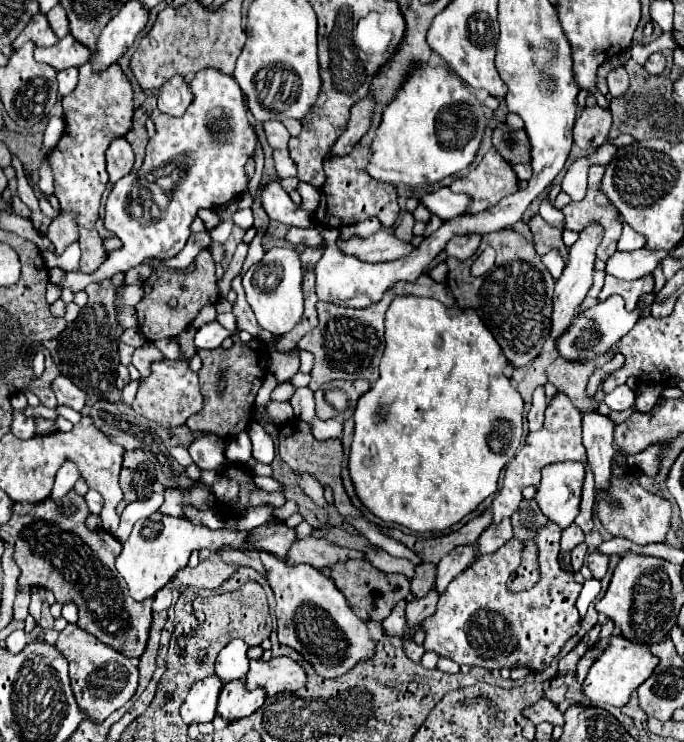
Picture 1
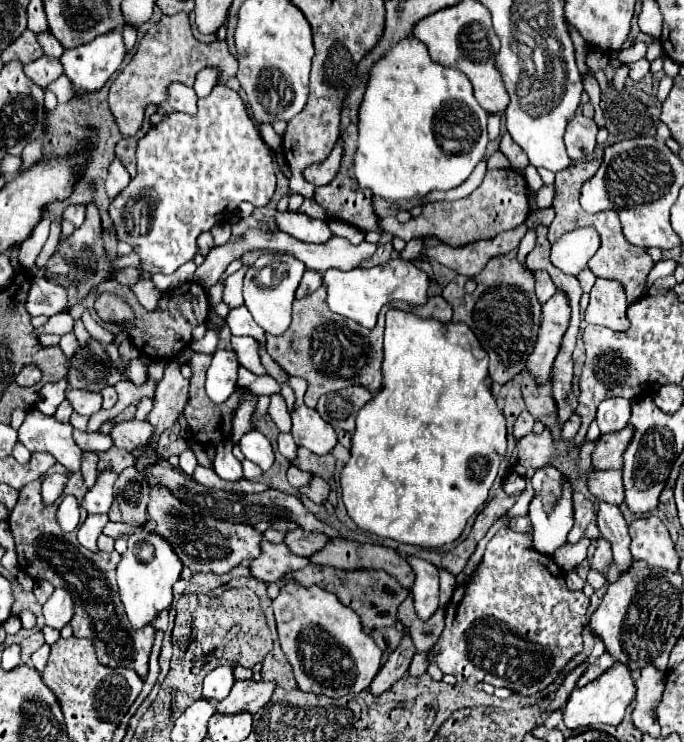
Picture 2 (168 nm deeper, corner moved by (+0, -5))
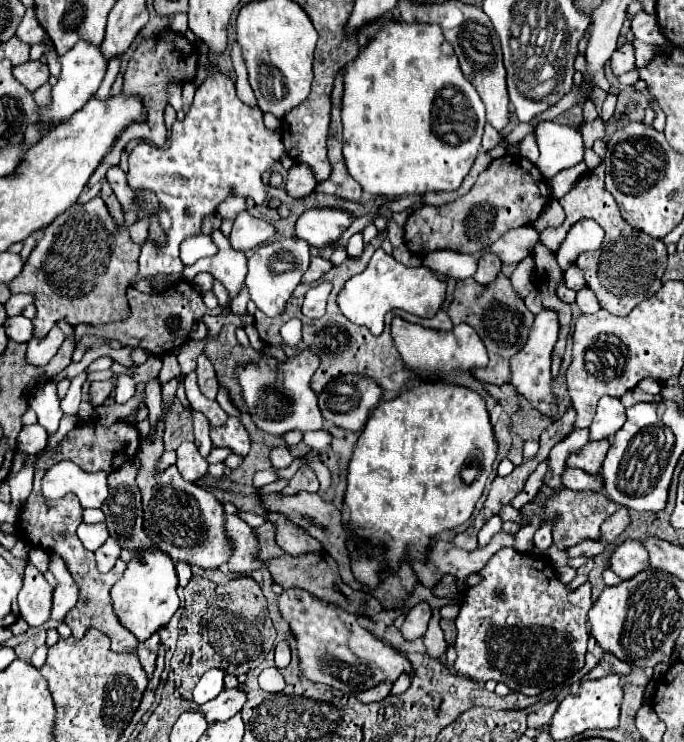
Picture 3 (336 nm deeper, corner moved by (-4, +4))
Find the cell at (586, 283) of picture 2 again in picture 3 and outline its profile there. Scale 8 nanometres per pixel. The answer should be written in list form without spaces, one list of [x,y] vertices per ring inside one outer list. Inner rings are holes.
[[[573,265],[564,273],[564,283],[569,289],[578,291],[585,286],[583,272],[579,267]]]

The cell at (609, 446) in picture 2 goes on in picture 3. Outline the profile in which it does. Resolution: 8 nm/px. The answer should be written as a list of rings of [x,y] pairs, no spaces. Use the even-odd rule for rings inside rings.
[[[607,439],[591,441],[591,443],[587,443],[585,447],[581,447],[579,451],[575,451],[567,457],[567,467],[579,467],[585,473],[597,477],[599,475],[599,465],[603,463],[603,457],[605,457],[607,449],[609,449]]]

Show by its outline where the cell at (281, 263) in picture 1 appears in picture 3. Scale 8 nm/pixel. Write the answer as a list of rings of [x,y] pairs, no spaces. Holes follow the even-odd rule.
[[[289,237],[289,239],[275,239],[271,243],[265,243],[255,249],[253,257],[249,259],[249,273],[245,279],[245,285],[249,289],[249,295],[253,303],[269,317],[277,317],[283,313],[283,307],[287,305],[287,299],[291,297],[293,289],[301,283],[303,273],[309,267],[309,245],[303,239]]]

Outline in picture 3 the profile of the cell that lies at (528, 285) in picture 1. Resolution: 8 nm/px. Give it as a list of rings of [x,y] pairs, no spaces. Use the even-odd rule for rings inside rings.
[[[499,275],[491,285],[479,285],[473,279],[457,283],[455,301],[449,307],[449,317],[453,323],[471,325],[483,339],[489,351],[489,365],[485,369],[471,369],[473,377],[493,385],[509,383],[509,359],[523,347],[533,325],[533,313],[525,307],[523,299],[513,291],[511,281],[505,275]]]

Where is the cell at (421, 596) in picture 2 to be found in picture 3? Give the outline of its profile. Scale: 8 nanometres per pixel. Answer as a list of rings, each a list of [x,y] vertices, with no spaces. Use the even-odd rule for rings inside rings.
[[[419,603],[411,609],[411,613],[407,615],[403,627],[401,627],[401,633],[403,633],[403,639],[405,641],[413,641],[413,639],[419,639],[425,635],[427,631],[427,623],[431,619],[431,609],[427,603]]]

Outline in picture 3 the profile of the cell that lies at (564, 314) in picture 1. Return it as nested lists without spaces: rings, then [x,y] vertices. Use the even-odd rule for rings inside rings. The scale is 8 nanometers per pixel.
[[[541,311],[535,321],[533,321],[533,329],[529,333],[527,343],[523,345],[523,349],[519,353],[515,353],[515,357],[511,357],[511,385],[513,389],[525,397],[533,409],[537,409],[543,417],[555,417],[557,415],[557,399],[553,393],[553,377],[551,377],[551,349],[555,347],[555,339],[559,333],[559,323],[555,313],[549,311]]]

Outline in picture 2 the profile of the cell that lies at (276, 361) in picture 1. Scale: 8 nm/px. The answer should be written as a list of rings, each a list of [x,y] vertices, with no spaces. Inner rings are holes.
[[[274,394],[270,397],[268,413],[280,432],[289,432],[291,430],[291,416],[281,394]]]

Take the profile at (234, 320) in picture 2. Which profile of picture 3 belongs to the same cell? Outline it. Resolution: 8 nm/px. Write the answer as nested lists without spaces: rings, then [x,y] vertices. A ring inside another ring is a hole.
[[[219,229],[211,233],[211,239],[219,247],[217,255],[205,257],[205,259],[197,261],[195,265],[185,267],[185,273],[183,275],[185,275],[187,281],[191,281],[199,271],[207,271],[217,281],[221,281],[225,285],[225,289],[229,291],[229,297],[235,297],[241,291],[241,287],[245,285],[247,257],[245,257],[243,251],[235,251],[229,245],[229,239]]]

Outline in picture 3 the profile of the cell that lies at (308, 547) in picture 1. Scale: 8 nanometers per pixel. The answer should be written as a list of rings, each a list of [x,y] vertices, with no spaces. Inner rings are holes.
[[[225,515],[225,535],[233,547],[233,553],[227,561],[229,571],[249,573],[267,565],[255,557],[257,539],[253,535],[253,529],[245,521],[241,521],[237,515]]]

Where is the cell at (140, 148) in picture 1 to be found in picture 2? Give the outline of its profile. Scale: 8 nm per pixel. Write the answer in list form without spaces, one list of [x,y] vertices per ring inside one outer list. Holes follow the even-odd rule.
[[[137,136],[131,138],[121,138],[115,146],[115,156],[123,160],[123,164],[127,166],[129,174],[135,176],[135,148],[137,148]]]

